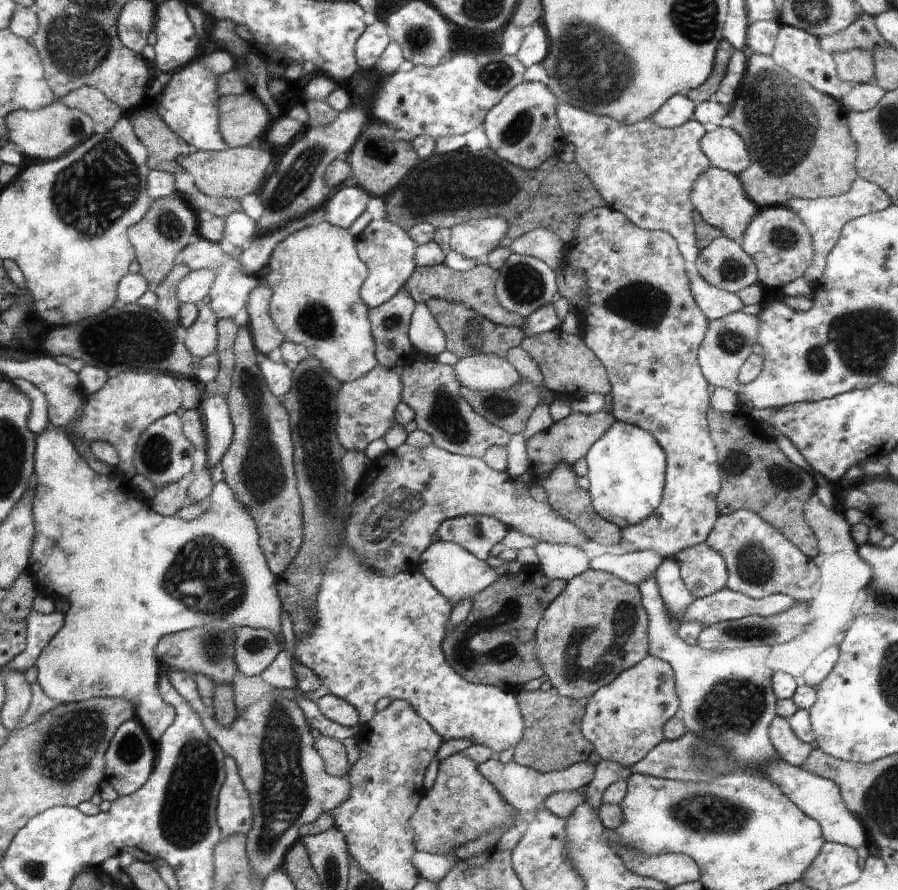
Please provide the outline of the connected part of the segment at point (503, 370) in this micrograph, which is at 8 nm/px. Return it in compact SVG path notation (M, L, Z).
M492 353L462 357L452 368L463 387L476 391L513 389L523 380L510 362Z

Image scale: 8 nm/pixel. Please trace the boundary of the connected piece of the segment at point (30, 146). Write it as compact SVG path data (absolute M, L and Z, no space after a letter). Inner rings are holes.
M57 99L47 107L35 111L12 111L6 118L10 135L7 140L16 144L22 156L31 158L32 161L47 161L59 158L64 152L78 147L80 142L92 136L92 118L80 109L72 109Z

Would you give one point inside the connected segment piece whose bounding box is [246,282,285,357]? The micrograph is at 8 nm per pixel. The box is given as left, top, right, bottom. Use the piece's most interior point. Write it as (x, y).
(267, 336)

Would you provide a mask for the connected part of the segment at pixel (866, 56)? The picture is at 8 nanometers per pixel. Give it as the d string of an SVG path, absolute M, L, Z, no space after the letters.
M846 49L832 54L837 64L837 75L852 84L868 83L873 80L875 64L868 49Z

